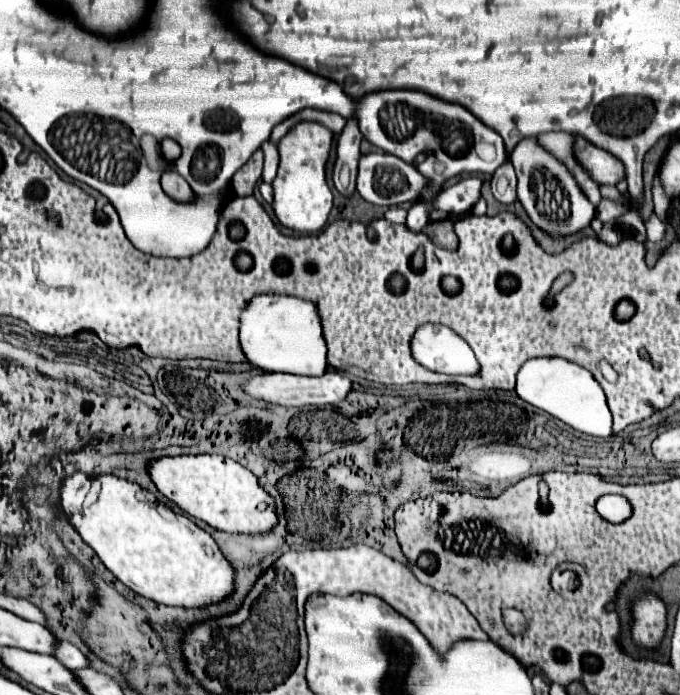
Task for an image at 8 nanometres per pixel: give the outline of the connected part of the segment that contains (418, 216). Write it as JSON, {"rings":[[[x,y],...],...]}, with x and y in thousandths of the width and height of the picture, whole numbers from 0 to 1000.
{"rings":[[[613,286],[613,289],[604,295],[604,301],[601,301],[601,309],[599,309],[596,324],[599,324],[604,332],[619,332],[628,321],[634,321],[634,306],[637,306],[637,289]]]}

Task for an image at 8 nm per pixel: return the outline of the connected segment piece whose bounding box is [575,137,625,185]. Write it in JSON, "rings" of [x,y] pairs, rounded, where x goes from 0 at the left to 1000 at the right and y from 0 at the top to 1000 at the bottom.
{"rings":[[[846,197],[846,200],[849,200],[849,217],[857,240],[872,252],[872,258],[881,266],[887,263],[904,266],[919,255],[919,243],[907,229],[901,229],[901,223],[872,212],[869,206],[860,206],[854,197]]]}

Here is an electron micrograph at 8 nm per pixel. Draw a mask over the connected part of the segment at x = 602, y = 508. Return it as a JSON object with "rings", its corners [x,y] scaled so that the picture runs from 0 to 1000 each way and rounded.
{"rings":[[[887,712],[878,721],[878,735],[884,738],[884,744],[890,744],[899,753],[913,753],[928,741],[922,718],[913,718],[910,712]]]}

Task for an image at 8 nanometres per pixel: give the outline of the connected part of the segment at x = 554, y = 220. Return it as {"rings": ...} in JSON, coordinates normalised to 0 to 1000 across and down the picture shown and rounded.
{"rings":[[[775,197],[762,206],[750,227],[760,253],[759,273],[763,289],[769,292],[778,315],[810,338],[837,338],[854,332],[869,321],[872,312],[878,312],[884,321],[896,321],[926,302],[926,292],[899,289],[890,283],[875,301],[846,260],[846,255],[840,252],[840,246],[831,240],[831,235],[825,235],[810,217],[804,217],[787,197]]]}

